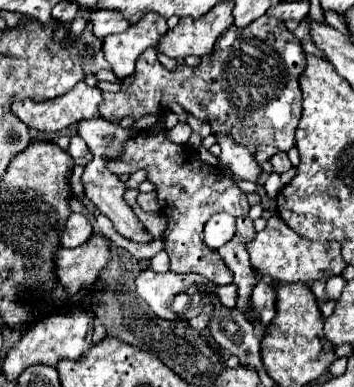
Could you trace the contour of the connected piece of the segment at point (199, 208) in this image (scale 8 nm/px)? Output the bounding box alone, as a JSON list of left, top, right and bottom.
[109,133,249,285]

